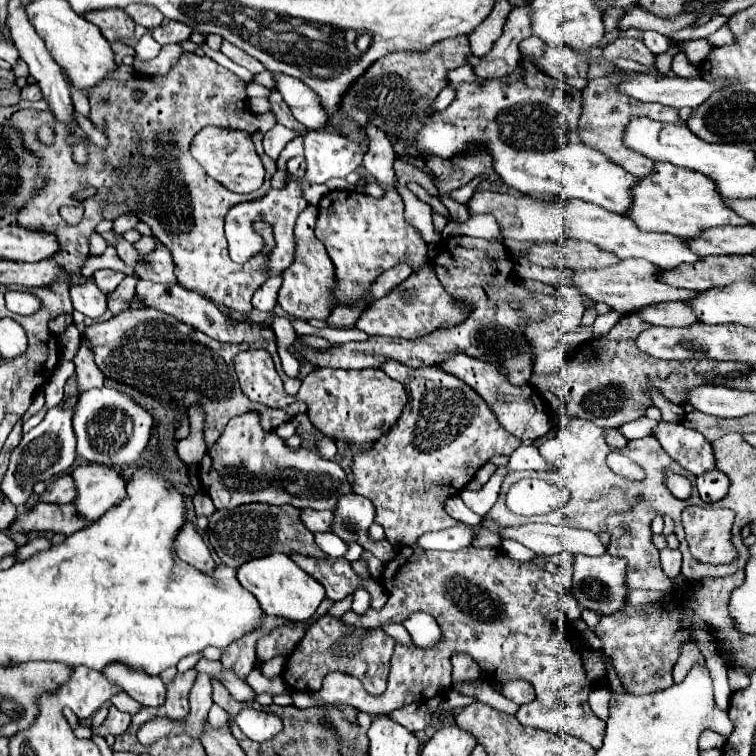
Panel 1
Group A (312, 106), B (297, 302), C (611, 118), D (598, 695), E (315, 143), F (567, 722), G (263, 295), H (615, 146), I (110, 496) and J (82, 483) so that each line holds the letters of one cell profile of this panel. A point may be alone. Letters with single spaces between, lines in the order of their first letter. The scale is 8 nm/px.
A
B
C H
D
E
F
G
I J

